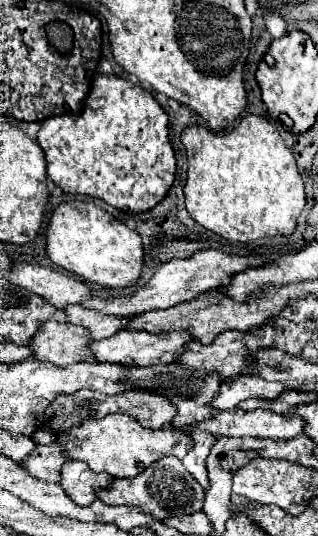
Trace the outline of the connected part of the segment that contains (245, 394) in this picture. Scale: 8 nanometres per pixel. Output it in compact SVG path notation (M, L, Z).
M235 376L221 384L217 398L211 402L211 408L233 410L243 400L275 398L281 394L281 390L283 390L283 386L279 382L267 382L257 376Z

